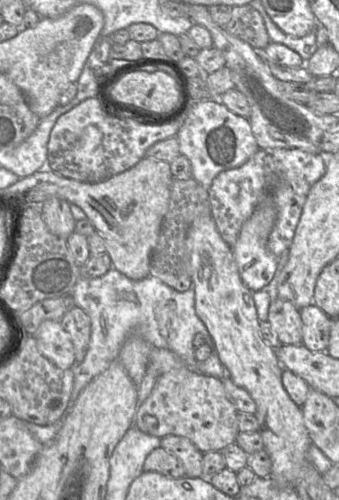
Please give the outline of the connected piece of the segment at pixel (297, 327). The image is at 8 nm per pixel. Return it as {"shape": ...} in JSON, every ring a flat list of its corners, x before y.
{"shape":[[274,298,269,306,267,321,280,344,302,344,303,323,300,309,290,301]]}

